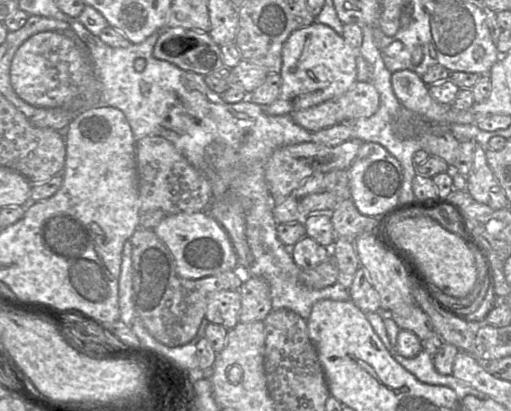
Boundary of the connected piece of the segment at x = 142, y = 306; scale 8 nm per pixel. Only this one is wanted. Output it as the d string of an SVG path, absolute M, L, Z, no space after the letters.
M137 228L131 236L130 242L132 244L131 268L135 310L148 333L158 342L168 347L183 346L194 340L204 321L207 299L212 293L238 291L244 283L245 277L239 270L196 280L182 278L176 271L175 261L171 252L153 230Z

